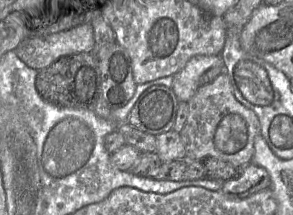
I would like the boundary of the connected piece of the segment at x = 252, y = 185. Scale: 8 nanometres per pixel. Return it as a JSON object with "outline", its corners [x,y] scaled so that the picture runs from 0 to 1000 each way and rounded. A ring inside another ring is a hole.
{"outline":[[[853,758],[823,786],[816,828],[768,842],[754,893],[792,926],[829,926],[925,870],[918,805]]]}

